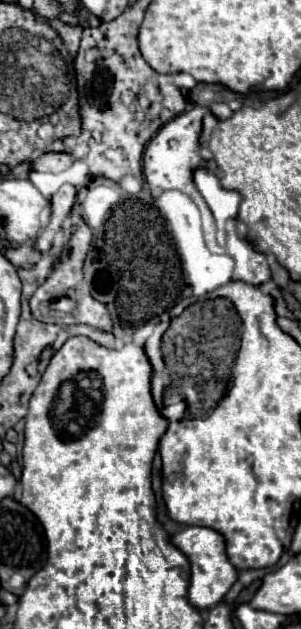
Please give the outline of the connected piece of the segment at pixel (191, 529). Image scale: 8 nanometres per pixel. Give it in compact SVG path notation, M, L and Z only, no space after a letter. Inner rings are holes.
M188 526L184 530L180 530L178 534L174 534L170 538L170 542L188 558L190 562L190 588L188 588L188 600L194 608L204 610L210 606L216 606L226 592L232 588L232 584L238 578L236 568L230 564L228 556L224 554L224 538L210 530L210 528L202 528L202 526Z

